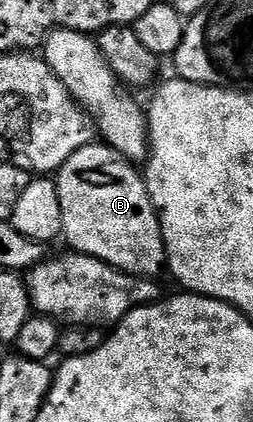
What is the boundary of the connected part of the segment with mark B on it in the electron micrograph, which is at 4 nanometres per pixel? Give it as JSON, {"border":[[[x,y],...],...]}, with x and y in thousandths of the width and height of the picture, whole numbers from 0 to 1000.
{"border":[[[364,336],[340,341],[320,355],[304,355],[233,396],[225,415],[213,419],[217,438],[225,441],[225,469],[241,469],[241,526],[249,528],[249,559],[269,569],[277,585],[300,597],[328,600],[332,607],[364,607],[399,621],[415,621],[431,630],[447,630],[482,645],[506,645],[518,654],[561,654],[569,659],[613,659],[632,649],[628,642],[648,642],[660,623],[660,595],[644,581],[644,557],[636,555],[636,536],[628,533],[628,512],[613,505],[605,479],[581,457],[581,429],[557,415],[530,386],[510,379],[490,379],[466,360],[451,360],[443,351],[427,351],[403,336]]]}

